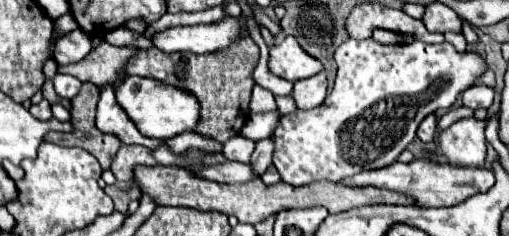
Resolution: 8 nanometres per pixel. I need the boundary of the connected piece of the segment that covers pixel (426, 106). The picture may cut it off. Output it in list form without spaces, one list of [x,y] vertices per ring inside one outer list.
[[[347,39],[335,51],[337,79],[331,95],[315,109],[283,115],[273,139],[273,165],[289,185],[307,185],[313,181],[339,181],[365,169],[381,169],[397,161],[401,151],[413,141],[419,123],[437,109],[449,109],[459,93],[477,83],[477,77],[487,69],[485,61],[475,51],[457,53],[453,45],[429,45],[413,41],[409,45],[379,45],[369,39]]]

